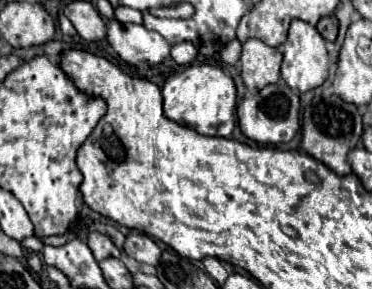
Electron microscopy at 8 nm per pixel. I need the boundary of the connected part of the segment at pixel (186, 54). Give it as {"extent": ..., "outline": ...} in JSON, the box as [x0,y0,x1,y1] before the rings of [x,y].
{"extent":[171,41,197,65],"outline":[[[189,41],[177,43],[177,45],[171,47],[171,57],[175,59],[175,63],[187,65],[187,63],[191,63],[197,57],[197,47],[193,43],[189,43]]]}

